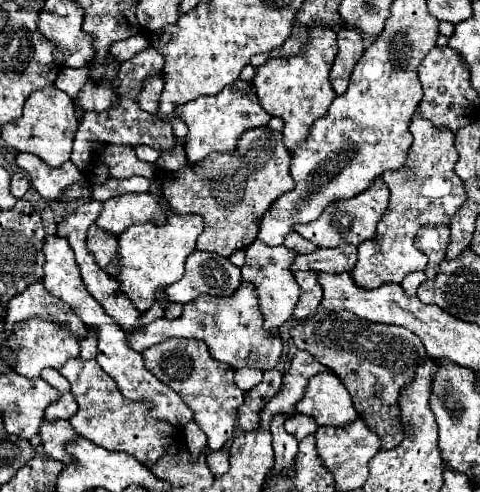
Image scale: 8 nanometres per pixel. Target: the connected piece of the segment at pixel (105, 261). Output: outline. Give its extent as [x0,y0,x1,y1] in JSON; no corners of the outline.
[87,224,119,276]

